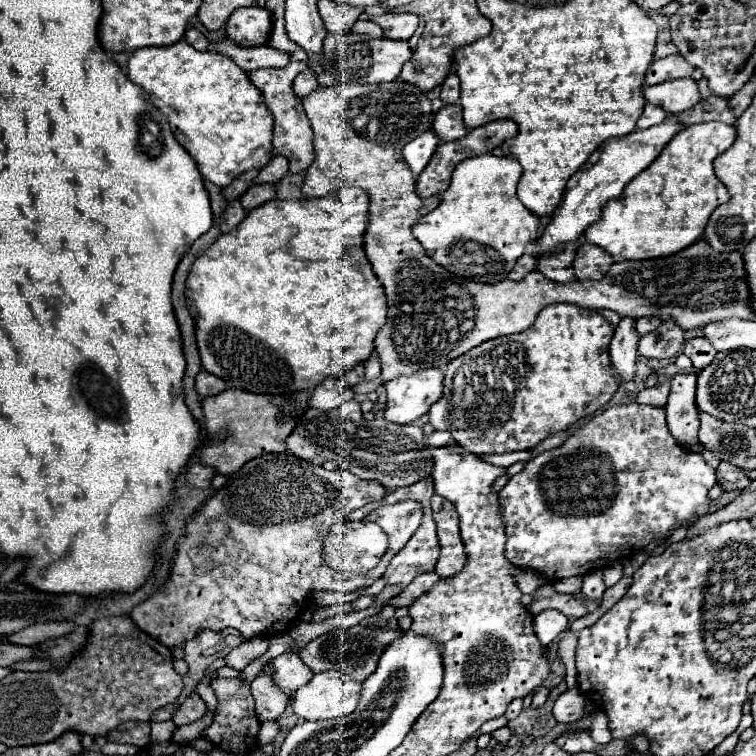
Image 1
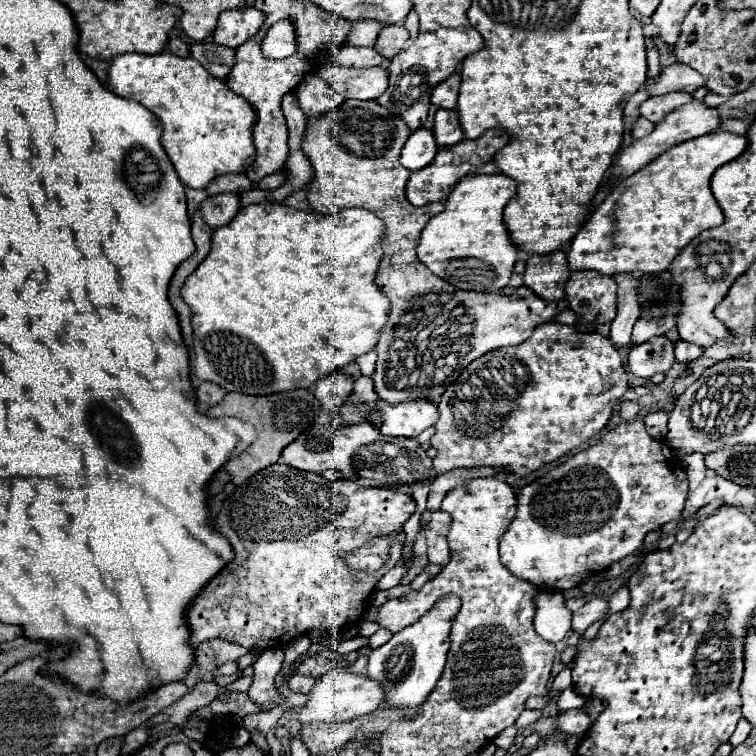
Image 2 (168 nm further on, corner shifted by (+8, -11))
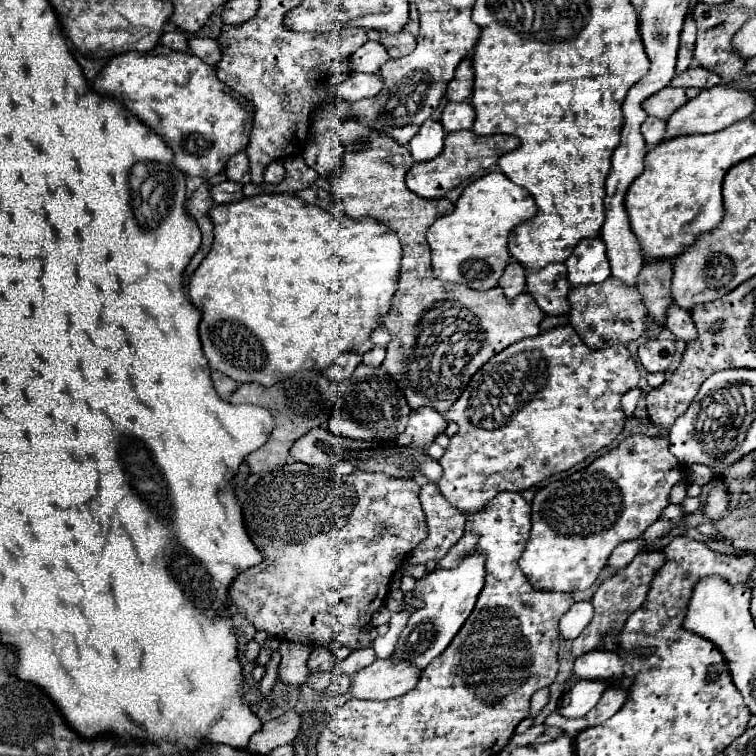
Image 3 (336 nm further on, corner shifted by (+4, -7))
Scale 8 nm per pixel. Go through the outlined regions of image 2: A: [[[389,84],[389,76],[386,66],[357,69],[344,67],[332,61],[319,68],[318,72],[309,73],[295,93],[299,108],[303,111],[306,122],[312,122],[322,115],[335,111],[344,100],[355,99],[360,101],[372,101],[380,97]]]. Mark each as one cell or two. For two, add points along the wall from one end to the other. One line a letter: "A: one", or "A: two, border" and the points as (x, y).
A: two, border (318, 72), (330, 86), (343, 100)

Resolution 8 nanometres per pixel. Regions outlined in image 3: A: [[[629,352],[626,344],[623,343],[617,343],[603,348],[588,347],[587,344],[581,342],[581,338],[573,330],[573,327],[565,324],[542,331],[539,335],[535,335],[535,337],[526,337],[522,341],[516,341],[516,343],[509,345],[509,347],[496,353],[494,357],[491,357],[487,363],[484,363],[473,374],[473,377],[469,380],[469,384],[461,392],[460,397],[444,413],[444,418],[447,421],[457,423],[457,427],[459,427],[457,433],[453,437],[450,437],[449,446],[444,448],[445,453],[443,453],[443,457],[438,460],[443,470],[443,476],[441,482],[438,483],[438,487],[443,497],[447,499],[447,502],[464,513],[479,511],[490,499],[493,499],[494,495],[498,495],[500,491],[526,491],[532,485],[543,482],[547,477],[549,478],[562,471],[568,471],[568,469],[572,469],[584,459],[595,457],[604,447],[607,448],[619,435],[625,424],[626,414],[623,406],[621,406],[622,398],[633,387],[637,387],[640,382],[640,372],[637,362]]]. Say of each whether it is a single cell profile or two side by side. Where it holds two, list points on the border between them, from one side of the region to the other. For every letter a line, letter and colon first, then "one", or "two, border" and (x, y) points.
A: one

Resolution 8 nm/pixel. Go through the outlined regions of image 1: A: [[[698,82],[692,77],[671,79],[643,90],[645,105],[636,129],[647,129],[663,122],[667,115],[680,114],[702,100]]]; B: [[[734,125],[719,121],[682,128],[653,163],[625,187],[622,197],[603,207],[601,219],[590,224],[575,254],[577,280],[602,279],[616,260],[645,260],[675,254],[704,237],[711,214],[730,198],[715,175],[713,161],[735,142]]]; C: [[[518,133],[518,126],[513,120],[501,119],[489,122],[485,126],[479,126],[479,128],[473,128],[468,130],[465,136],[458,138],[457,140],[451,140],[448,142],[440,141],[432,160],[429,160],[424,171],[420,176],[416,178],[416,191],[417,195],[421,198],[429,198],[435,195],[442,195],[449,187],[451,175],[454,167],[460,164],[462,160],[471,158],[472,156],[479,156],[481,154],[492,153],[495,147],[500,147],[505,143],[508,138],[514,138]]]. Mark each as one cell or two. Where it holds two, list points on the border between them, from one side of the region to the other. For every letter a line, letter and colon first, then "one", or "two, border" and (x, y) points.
A: two, border (646, 102), (659, 105), (668, 114)
B: two, border (583, 240), (595, 243), (616, 259)
C: one

